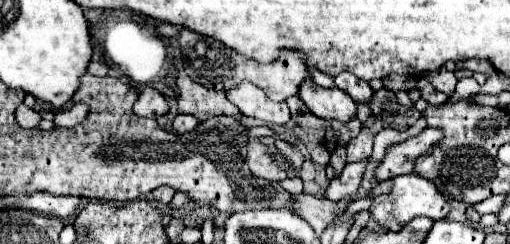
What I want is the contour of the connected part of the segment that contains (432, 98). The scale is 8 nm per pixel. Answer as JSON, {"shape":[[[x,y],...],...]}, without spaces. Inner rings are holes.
{"shape":[[[418,78],[418,84],[416,84],[416,88],[420,90],[422,98],[424,98],[428,104],[432,104],[432,106],[444,104],[444,102],[448,100],[448,96],[444,96],[442,92],[436,92],[432,86],[428,86],[428,82],[426,82],[424,78]]]}

